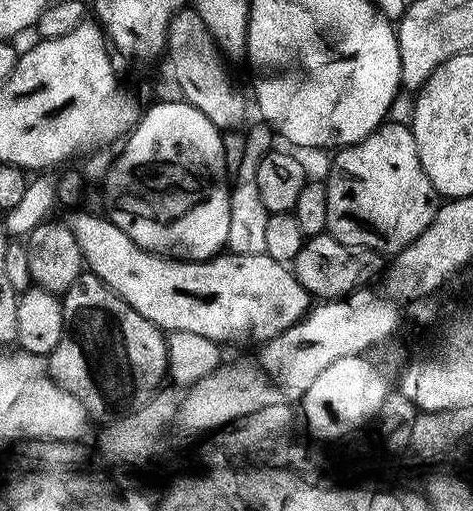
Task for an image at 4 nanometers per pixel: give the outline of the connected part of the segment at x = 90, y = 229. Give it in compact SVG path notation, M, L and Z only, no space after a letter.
M104 214L81 215L77 220L72 220L71 226L73 228L75 241L81 250L81 258L84 266L88 268L92 274L101 278L101 280L105 282L119 298L123 301L127 301L127 305L131 305L131 309L135 309L135 313L147 317L147 321L151 321L154 325L161 328L162 332L172 333L174 331L182 331L183 333L199 333L199 337L207 337L212 343L218 345L224 345L228 339L241 339L244 335L249 339L264 341L267 339L274 339L279 333L283 333L283 329L291 329L291 325L295 325L309 312L311 297L307 293L307 289L303 289L303 285L299 285L299 281L295 278L292 270L290 270L286 264L275 261L270 255L235 255L232 253L218 253L206 260L187 259L184 257L166 257L164 254L148 251L146 247L141 247L135 241L131 241L131 237L127 237L127 233L123 233L123 229L119 229L119 225L115 225Z

